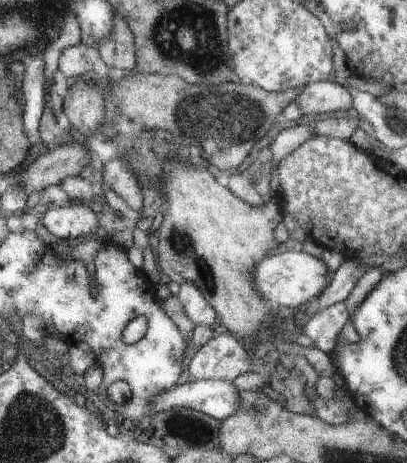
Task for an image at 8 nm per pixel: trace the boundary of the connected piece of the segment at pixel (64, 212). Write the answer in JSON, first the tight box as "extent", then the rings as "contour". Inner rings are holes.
{"extent":[40,203,99,242],"contour":[[[72,203],[47,210],[40,222],[52,235],[65,242],[93,237],[99,226],[99,216],[87,205]]]}

